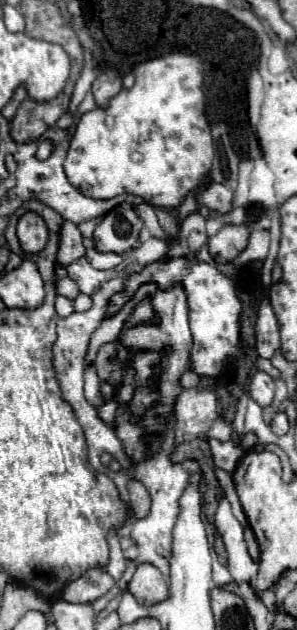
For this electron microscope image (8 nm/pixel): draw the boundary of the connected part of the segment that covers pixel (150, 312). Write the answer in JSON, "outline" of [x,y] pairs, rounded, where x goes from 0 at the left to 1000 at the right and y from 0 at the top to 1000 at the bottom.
{"outline":[[[488,470],[488,473],[448,489],[448,495],[428,502],[407,530],[414,530],[421,524],[434,524],[434,521],[448,521],[448,517],[475,517],[475,514],[535,514],[535,498],[522,495],[522,489],[515,489],[502,470]]]}

